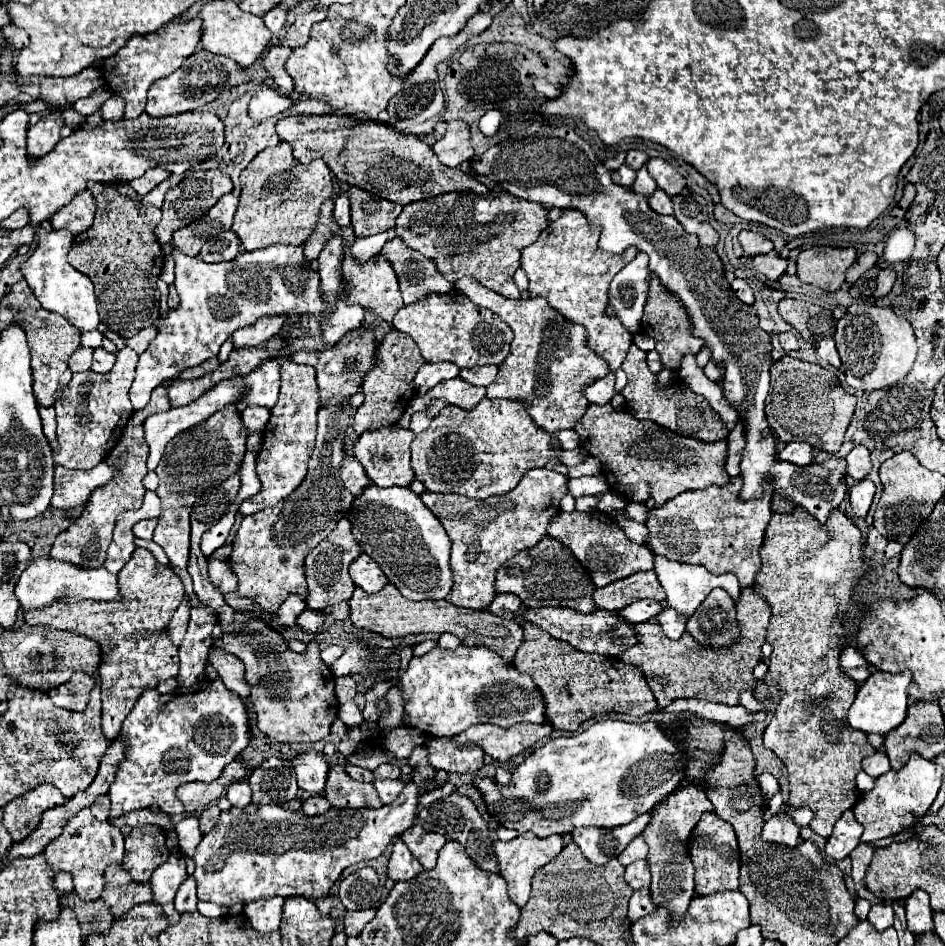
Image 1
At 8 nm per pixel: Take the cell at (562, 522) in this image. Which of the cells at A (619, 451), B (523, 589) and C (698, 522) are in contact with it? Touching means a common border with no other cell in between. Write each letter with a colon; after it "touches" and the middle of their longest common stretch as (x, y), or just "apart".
A: apart
B: touches (575, 557)
C: touches (650, 549)

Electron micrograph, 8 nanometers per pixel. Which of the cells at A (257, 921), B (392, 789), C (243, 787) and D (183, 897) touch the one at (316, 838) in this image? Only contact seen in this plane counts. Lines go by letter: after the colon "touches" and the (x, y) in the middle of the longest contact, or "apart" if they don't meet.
A: touches (265, 898)
B: touches (397, 796)
C: touches (241, 807)
D: touches (196, 887)

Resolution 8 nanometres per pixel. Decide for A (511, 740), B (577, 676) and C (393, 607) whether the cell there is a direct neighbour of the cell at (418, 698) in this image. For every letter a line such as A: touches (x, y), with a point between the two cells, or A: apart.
A: touches (492, 724)
B: touches (537, 687)
C: touches (489, 649)

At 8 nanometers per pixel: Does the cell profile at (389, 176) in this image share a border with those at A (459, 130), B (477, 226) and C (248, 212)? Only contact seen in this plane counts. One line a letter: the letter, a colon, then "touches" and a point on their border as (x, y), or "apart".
A: touches (440, 161)
B: touches (447, 192)
C: touches (310, 161)

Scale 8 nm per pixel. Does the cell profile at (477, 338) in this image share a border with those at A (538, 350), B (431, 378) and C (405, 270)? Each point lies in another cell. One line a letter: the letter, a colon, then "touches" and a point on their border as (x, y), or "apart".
A: touches (494, 314)
B: touches (446, 362)
C: touches (430, 293)

